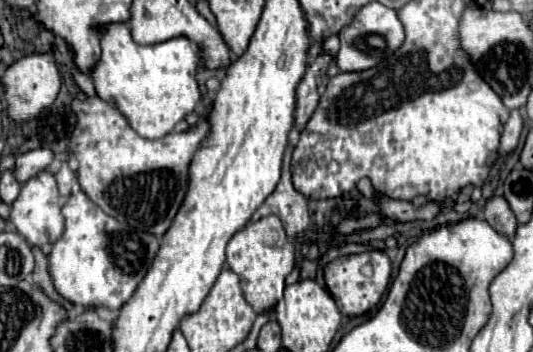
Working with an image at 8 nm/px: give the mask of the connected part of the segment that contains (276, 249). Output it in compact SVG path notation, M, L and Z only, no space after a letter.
M275 215L249 221L241 231L237 231L227 243L227 265L241 279L241 289L247 303L255 313L267 313L275 309L275 303L283 297L285 277L295 265L295 247L287 239L281 221Z

